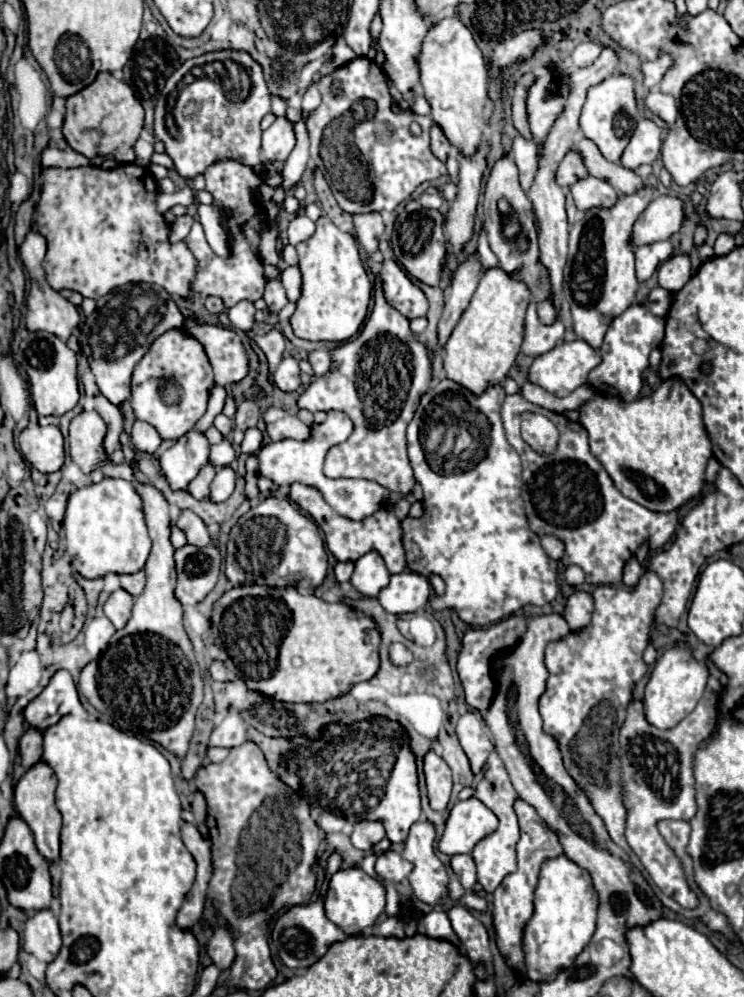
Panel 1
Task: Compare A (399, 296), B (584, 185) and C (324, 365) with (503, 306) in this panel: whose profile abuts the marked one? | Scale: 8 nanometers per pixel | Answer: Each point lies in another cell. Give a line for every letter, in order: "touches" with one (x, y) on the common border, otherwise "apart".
A: apart
B: apart
C: apart

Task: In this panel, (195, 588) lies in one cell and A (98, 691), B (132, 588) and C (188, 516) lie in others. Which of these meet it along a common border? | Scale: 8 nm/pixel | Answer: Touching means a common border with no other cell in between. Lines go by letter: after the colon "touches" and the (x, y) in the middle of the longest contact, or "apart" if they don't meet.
A: touches (176, 581)
B: apart
C: touches (198, 546)

